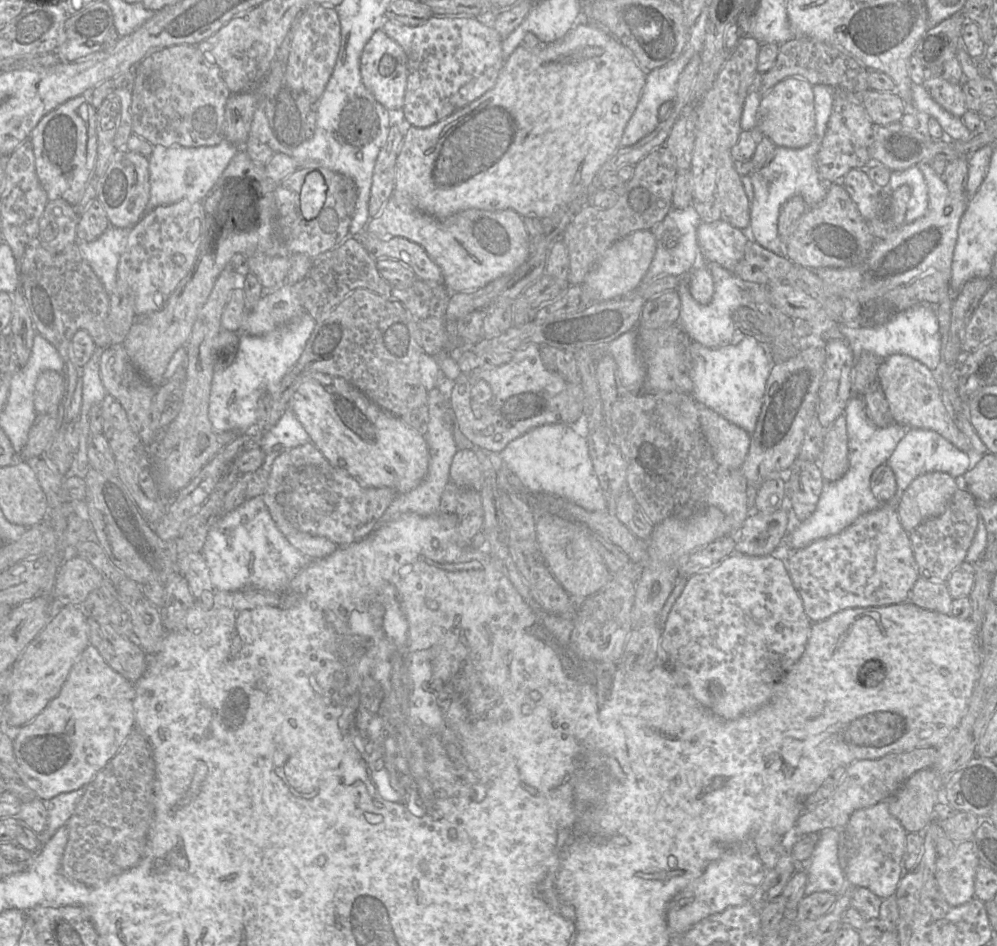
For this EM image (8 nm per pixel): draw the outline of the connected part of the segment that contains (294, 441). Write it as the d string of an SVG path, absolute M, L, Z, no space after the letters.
M288 407L278 422L262 435L259 447L265 458L261 468L270 472L273 461L281 453L311 441L304 427Z

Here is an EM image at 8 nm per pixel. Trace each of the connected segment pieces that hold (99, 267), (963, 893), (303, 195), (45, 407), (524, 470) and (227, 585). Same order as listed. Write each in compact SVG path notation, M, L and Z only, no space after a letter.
M112 225L94 241L77 241L81 255L90 265L110 297L116 291L117 267L124 252L130 229Z
M972 839L957 843L951 856L937 857L935 878L949 905L960 906L975 897L975 874L979 865L977 845Z
M318 171L310 172L300 192L300 208L306 220L312 220L320 213L326 199L327 185Z
M50 369L41 372L34 391L34 407L37 414L56 412L63 394L63 374Z
M561 423L538 426L512 440L497 457L530 493L555 495L588 511L607 509L589 455L587 438L579 434L579 426Z
M262 495L241 504L215 520L202 549L215 590L255 589L281 592L312 560L292 546L277 528Z

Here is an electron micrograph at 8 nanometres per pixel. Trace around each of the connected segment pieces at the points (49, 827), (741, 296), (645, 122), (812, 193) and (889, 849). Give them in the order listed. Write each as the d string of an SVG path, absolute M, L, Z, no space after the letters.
M82 787L81 789L71 792L61 793L45 802L47 824L44 831L38 835L41 846L45 844L60 827L67 824L85 789L86 787Z
M717 263L706 264L714 282L713 297L707 305L699 304L690 293L687 276L678 278L676 292L680 299L680 313L677 325L690 340L707 348L720 348L737 339L737 330L732 319L733 313L741 306L755 307L752 301L748 301L748 287L743 281Z
M688 40L678 58L647 73L641 97L624 129L620 147L636 144L657 128L660 123L659 107L675 97L679 76L690 61L693 52L694 49Z
M817 84L812 86L815 109L815 136L812 142L799 149L776 147L772 161L750 176L754 199L750 206L750 225L747 232L749 239L779 256L785 256L785 245L778 234L778 219L781 206L790 198L800 196L808 208L820 204L827 193L827 184L819 176L816 158L825 136L831 116L835 89L831 86Z
M886 800L855 811L845 825L842 836L842 844L845 847L845 875L848 884L854 888L866 887L881 899L894 896L903 874L907 872L903 862L906 835L907 831L890 813L889 803Z

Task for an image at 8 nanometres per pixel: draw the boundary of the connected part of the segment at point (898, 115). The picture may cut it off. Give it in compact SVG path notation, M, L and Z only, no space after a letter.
M869 89L862 103L876 127L899 122L905 114L903 100L896 92L879 92Z

